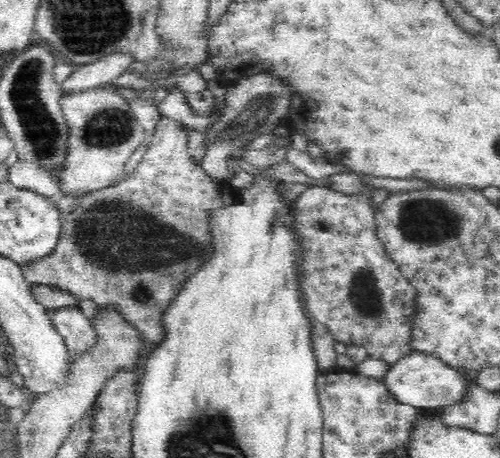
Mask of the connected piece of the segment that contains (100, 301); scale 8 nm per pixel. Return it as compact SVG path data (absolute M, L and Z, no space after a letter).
M162 115L135 171L114 186L76 196L72 210L61 216L61 235L56 250L40 262L21 267L24 278L31 285L56 287L79 301L93 300L99 309L118 311L124 321L138 329L142 341L158 344L164 338L162 312L186 278L212 255L208 210L230 206L238 190L231 184L214 183L192 159L188 153L187 130L182 123Z

